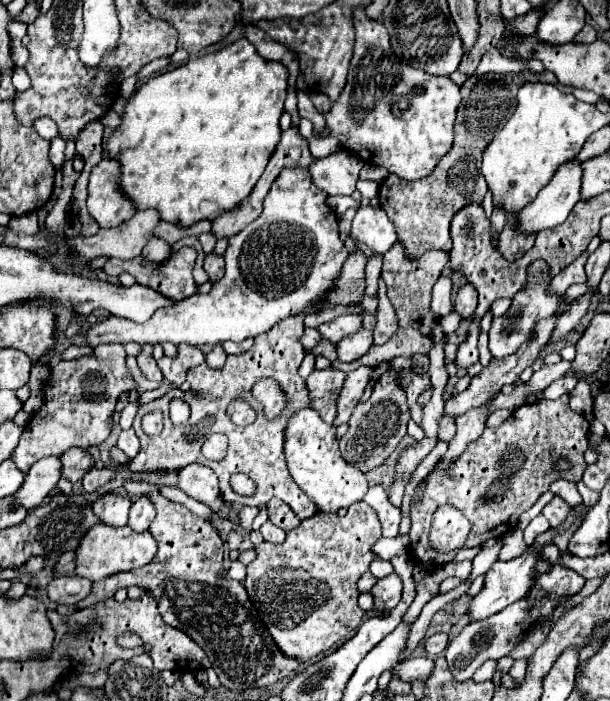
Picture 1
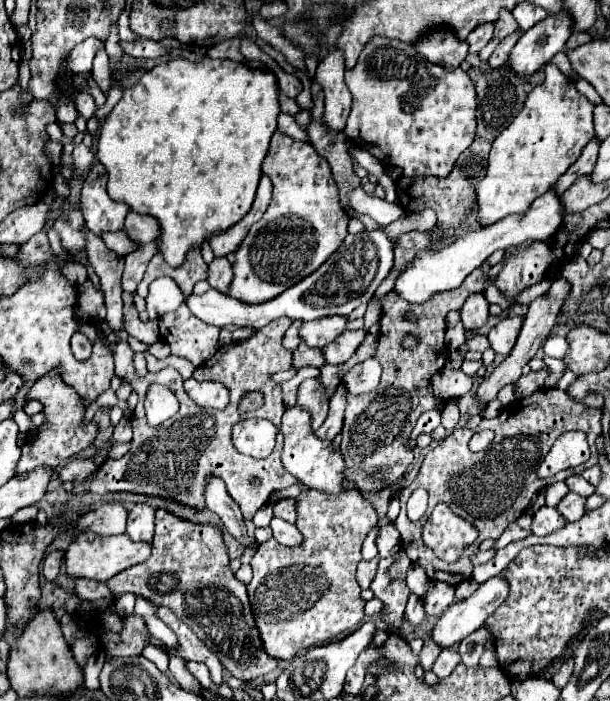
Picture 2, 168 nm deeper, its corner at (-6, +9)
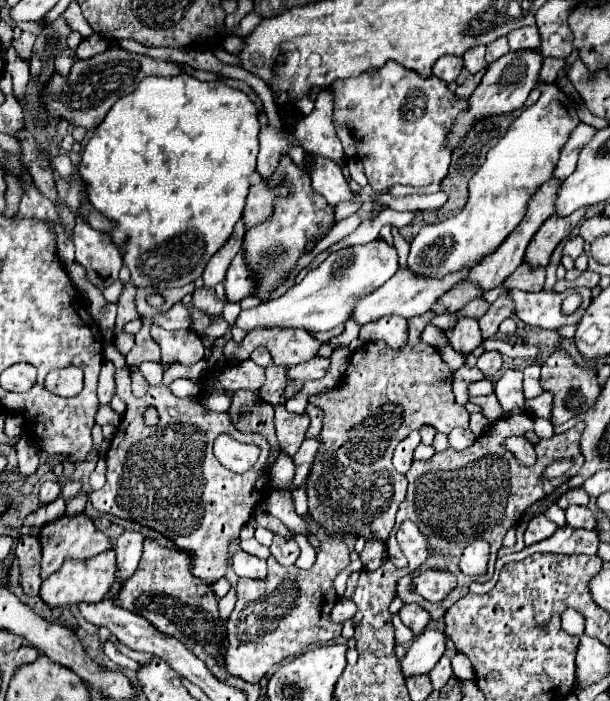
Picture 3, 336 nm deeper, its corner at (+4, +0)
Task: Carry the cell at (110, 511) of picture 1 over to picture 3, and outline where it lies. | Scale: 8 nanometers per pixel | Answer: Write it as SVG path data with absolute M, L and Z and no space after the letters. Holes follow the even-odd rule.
M86 514L62 516L54 522L48 522L40 530L40 544L42 544L42 570L40 570L42 578L48 578L50 574L54 574L56 568L60 568L66 558L86 560L86 558L92 558L92 556L110 548L108 536L102 534L100 530L96 530L94 522Z

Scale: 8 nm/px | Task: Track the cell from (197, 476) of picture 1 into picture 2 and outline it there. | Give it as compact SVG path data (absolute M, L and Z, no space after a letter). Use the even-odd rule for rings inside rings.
M208 475L206 477L206 487L204 487L204 497L206 497L206 507L210 511L214 511L224 527L244 545L252 545L254 539L248 539L246 535L246 527L244 527L244 519L242 519L242 513L240 513L240 507L238 503L228 495L226 491L226 485L222 483L220 477L216 475Z

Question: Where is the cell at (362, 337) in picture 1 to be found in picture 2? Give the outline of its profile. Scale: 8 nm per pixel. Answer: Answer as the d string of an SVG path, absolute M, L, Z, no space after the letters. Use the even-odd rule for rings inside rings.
M364 329L344 331L342 335L338 335L338 339L334 339L334 343L330 343L322 349L322 353L326 357L326 363L336 365L336 363L348 361L356 353L360 343L366 339L366 335L368 335L368 331L364 331Z

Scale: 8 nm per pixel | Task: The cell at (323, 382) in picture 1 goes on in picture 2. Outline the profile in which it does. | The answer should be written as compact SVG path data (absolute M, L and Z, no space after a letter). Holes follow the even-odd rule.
M312 377L312 379L306 379L300 383L298 405L306 407L306 411L312 413L312 427L314 429L318 429L324 423L328 409L330 409L330 399L328 399L328 393L322 387L318 377Z

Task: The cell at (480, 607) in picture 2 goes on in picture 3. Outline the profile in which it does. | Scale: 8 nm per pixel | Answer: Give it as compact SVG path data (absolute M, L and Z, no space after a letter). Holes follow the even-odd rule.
M426 628L420 636L416 636L406 656L400 660L400 670L404 678L430 674L430 670L444 654L444 642L446 642L444 632L434 628Z

